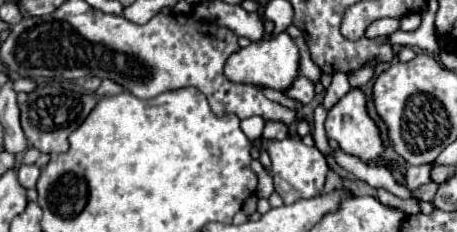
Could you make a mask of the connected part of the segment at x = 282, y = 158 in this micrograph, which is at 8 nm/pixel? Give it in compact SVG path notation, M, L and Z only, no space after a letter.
M286 138L280 142L262 142L262 148L268 150L272 158L272 178L274 188L282 196L284 204L292 204L300 198L312 198L322 192L326 174L328 174L328 162L326 156L316 146L306 146L300 138Z

